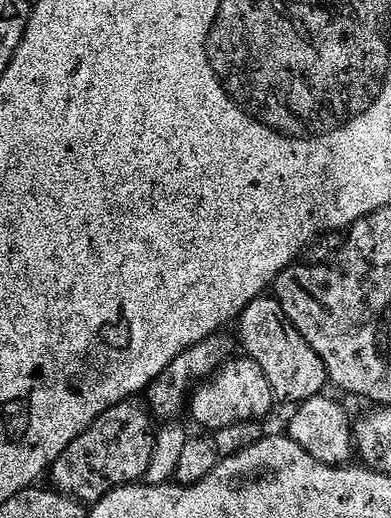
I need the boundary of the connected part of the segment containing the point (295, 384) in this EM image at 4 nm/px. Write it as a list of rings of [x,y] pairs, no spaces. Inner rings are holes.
[[[260,298],[254,300],[246,310],[240,314],[239,340],[243,343],[242,351],[250,356],[261,370],[265,370],[265,378],[269,378],[269,386],[276,401],[298,406],[304,400],[320,395],[323,387],[328,387],[329,381],[325,362],[305,342],[303,335],[291,324],[291,319],[285,314],[283,307],[274,298]]]

